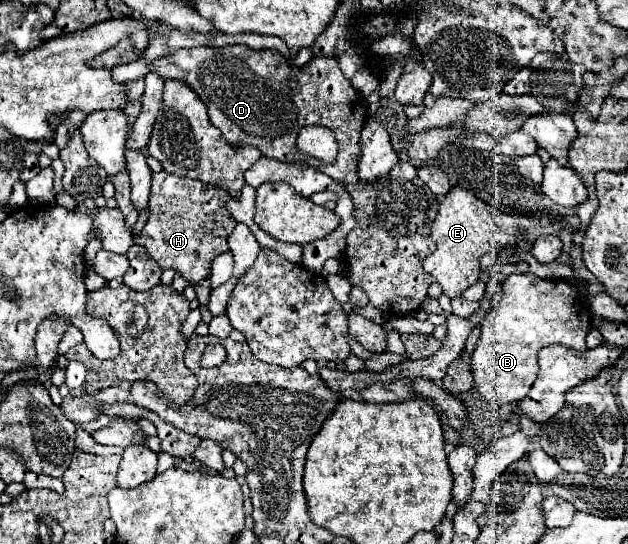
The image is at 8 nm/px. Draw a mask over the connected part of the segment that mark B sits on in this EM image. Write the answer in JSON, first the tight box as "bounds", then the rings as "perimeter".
{"bounds":[472,273,592,406],"perimeter":[[[513,273],[507,277],[510,282],[508,294],[502,294],[500,302],[496,302],[490,312],[486,314],[482,322],[482,332],[476,342],[476,348],[472,352],[472,378],[476,382],[476,388],[480,394],[492,404],[492,406],[504,406],[510,402],[522,400],[530,386],[536,380],[538,374],[538,364],[536,364],[536,354],[540,348],[550,346],[550,344],[562,344],[568,348],[576,350],[586,350],[586,332],[592,326],[592,312],[586,302],[586,298],[566,280],[550,280],[550,278],[539,278],[527,273]]]}

